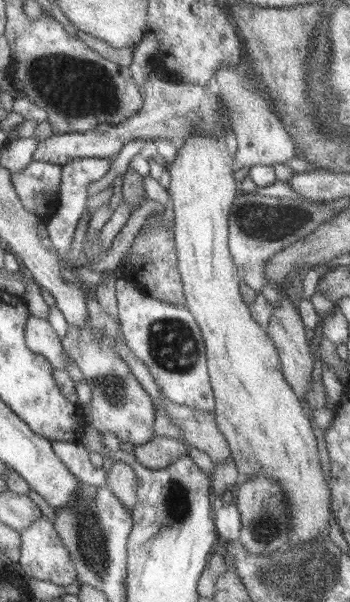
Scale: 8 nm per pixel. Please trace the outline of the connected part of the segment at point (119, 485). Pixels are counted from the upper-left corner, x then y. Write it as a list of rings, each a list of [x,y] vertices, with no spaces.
[[[113,462],[106,473],[106,487],[112,490],[132,513],[137,501],[138,479],[135,477],[135,467],[127,463]]]

